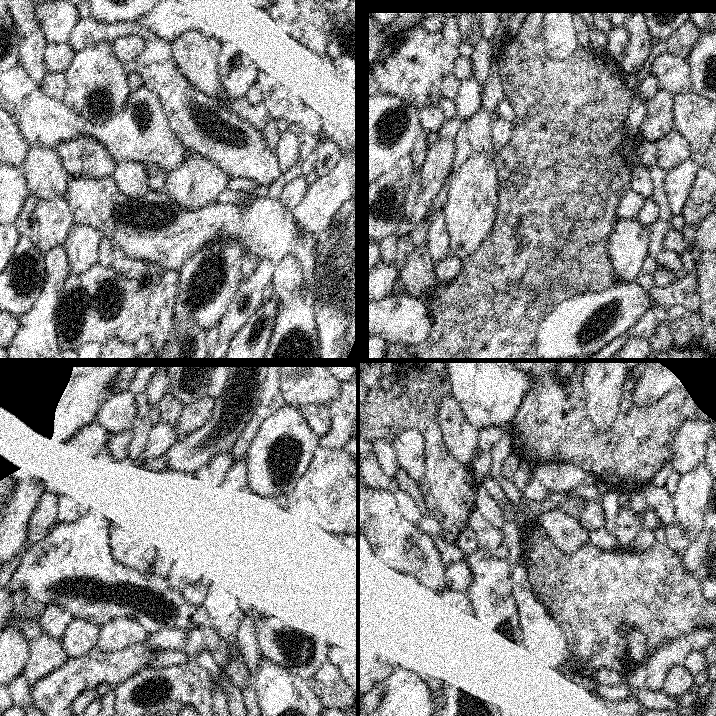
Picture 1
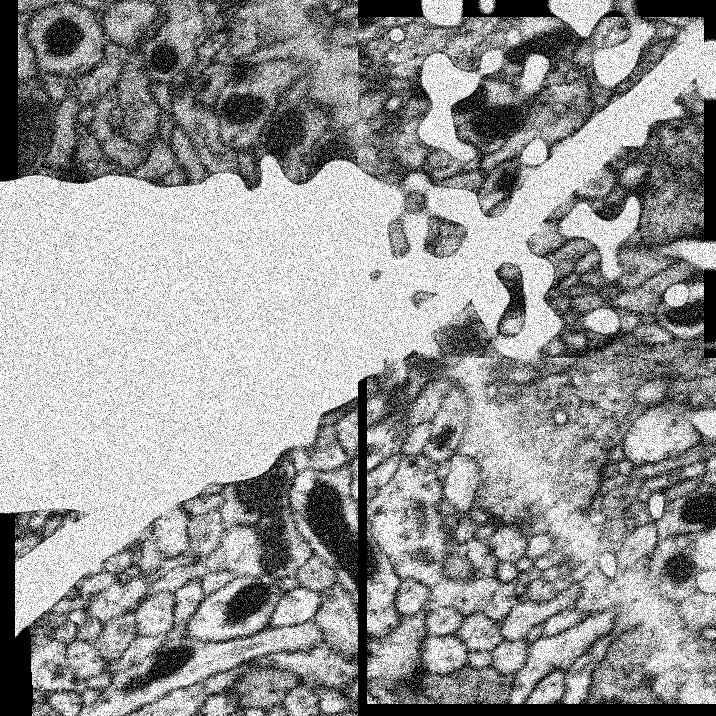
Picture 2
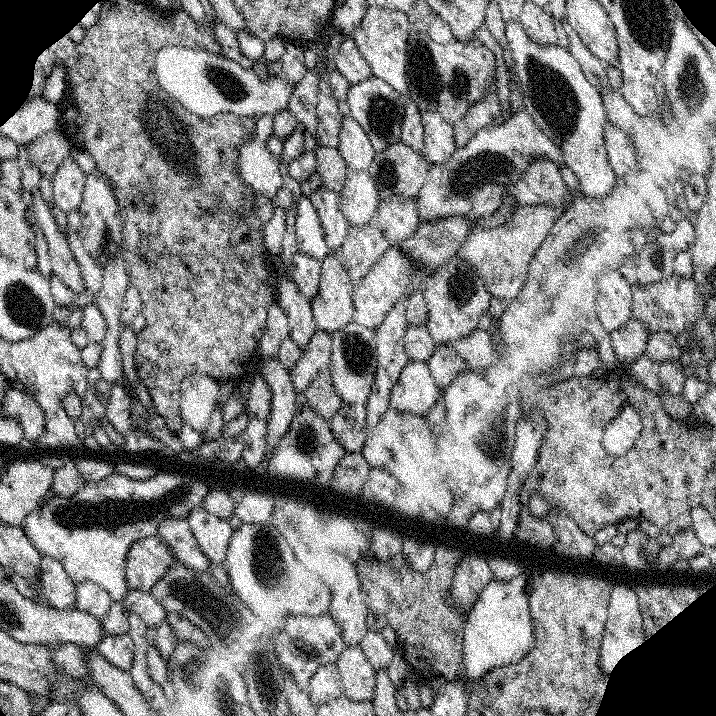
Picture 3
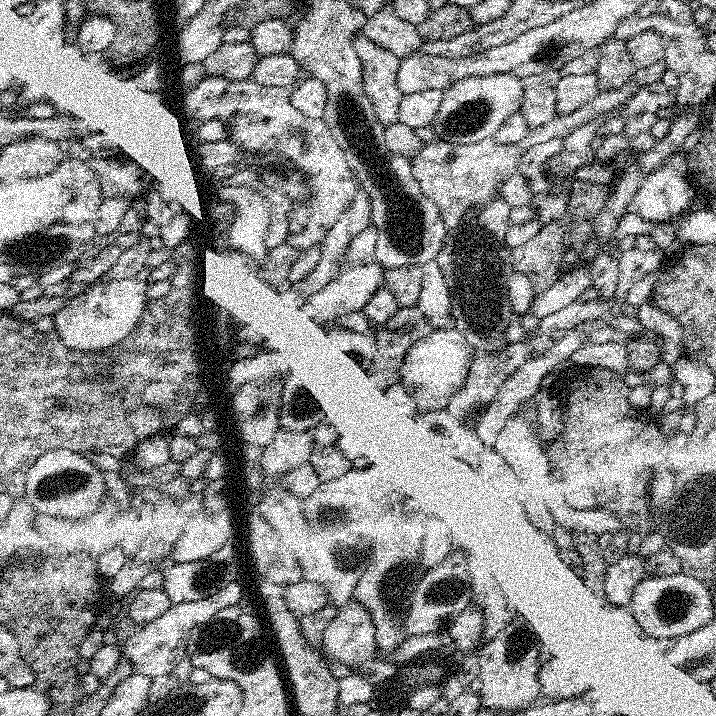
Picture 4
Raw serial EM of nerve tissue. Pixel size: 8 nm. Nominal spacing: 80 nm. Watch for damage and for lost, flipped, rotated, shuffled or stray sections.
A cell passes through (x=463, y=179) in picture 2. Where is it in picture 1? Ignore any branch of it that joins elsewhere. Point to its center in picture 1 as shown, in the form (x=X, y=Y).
(x=48, y=223)

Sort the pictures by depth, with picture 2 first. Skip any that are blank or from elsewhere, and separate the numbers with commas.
2, 4, 1, 3

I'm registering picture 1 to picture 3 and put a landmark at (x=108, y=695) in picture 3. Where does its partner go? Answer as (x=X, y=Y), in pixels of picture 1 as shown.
(x=104, y=378)

